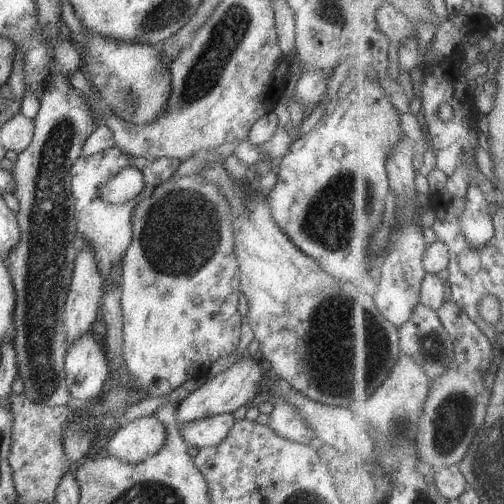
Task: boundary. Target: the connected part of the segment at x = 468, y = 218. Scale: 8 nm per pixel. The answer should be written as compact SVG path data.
M471 184L468 189L465 210L461 214L461 234L469 242L469 248L480 251L487 248L495 237L495 209L496 205L489 204L485 192Z

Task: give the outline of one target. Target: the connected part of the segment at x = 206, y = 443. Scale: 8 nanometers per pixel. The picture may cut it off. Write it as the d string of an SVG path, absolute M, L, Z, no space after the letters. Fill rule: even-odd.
M222 413L207 416L203 420L191 420L178 430L188 446L192 445L199 450L201 447L211 447L222 442L235 421L231 413Z

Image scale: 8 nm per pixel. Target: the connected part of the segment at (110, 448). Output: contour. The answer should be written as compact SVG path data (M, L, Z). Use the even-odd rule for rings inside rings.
M155 416L124 422L109 438L106 451L117 460L138 464L154 456L165 440L165 428Z

